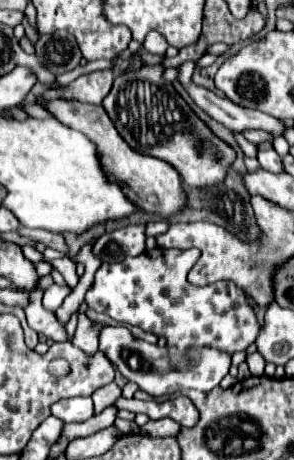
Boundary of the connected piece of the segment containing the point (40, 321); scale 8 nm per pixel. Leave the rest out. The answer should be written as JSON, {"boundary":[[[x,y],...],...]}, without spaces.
{"boundary":[[[35,289],[31,291],[31,303],[25,307],[25,315],[27,315],[27,323],[33,331],[53,339],[53,341],[65,341],[67,339],[67,333],[65,333],[65,327],[57,321],[55,313],[43,309],[41,305],[41,297],[43,297],[43,291]]]}

